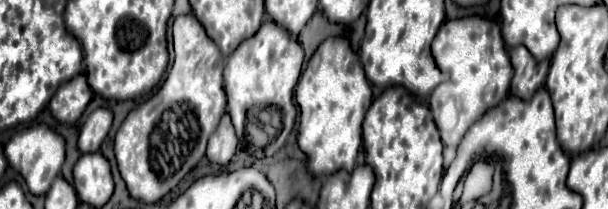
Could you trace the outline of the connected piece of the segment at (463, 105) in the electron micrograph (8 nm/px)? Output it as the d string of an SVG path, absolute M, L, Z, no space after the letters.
M482 17L446 21L434 39L432 57L444 79L430 95L430 111L444 145L456 151L466 131L508 97L514 69L500 33L500 25Z

